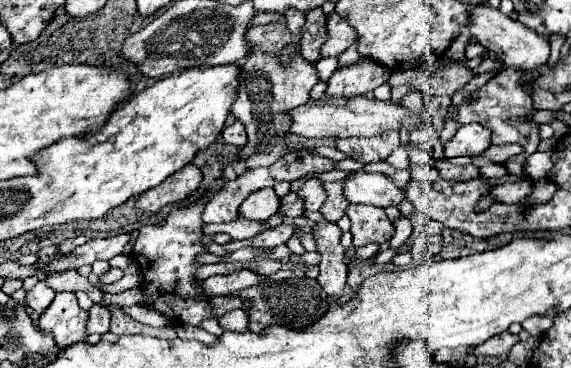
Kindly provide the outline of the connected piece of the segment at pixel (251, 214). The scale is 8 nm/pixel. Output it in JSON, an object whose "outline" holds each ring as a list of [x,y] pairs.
{"outline":[[[260,189],[240,205],[238,213],[248,221],[268,221],[278,211],[278,207],[280,199],[276,197],[274,189]]]}

